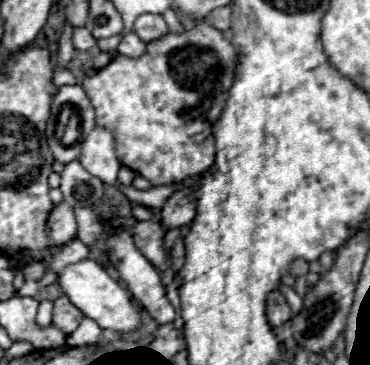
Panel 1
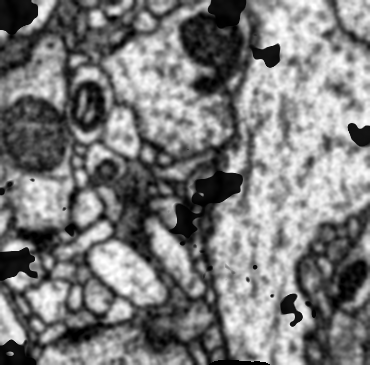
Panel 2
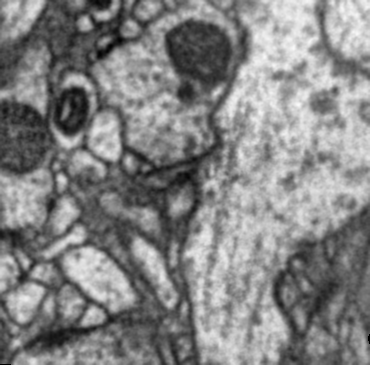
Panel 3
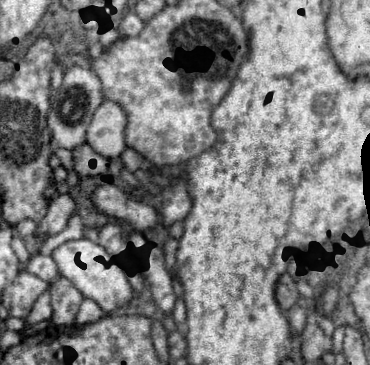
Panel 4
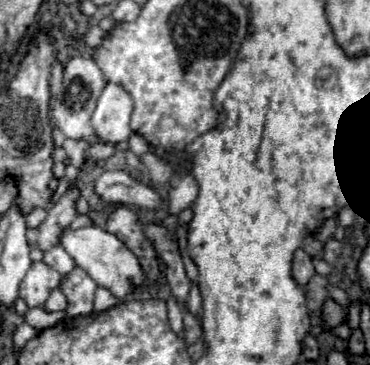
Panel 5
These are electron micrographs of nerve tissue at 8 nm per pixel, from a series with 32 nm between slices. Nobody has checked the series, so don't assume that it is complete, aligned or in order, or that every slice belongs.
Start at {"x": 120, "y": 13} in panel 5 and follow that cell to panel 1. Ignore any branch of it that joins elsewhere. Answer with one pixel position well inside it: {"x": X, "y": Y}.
{"x": 132, "y": 46}

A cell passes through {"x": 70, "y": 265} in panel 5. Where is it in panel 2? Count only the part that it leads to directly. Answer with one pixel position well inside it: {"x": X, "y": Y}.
{"x": 66, "y": 271}

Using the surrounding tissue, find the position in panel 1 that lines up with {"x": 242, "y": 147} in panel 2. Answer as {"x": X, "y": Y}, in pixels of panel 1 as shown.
{"x": 219, "y": 177}

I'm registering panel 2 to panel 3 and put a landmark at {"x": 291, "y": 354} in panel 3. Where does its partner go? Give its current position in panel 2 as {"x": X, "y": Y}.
{"x": 318, "y": 340}

